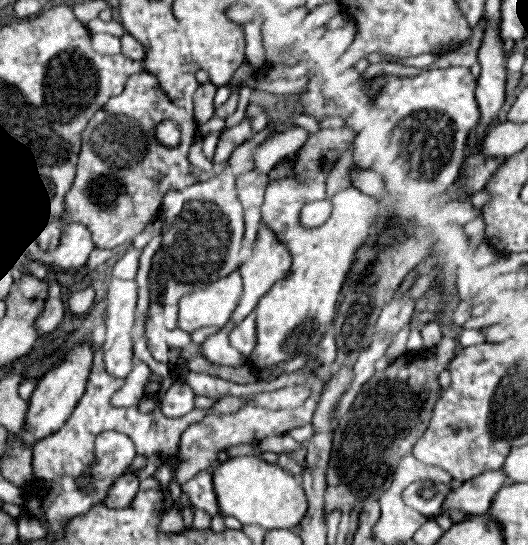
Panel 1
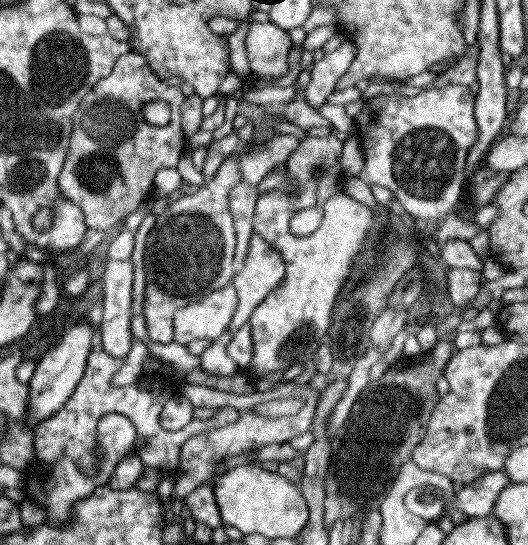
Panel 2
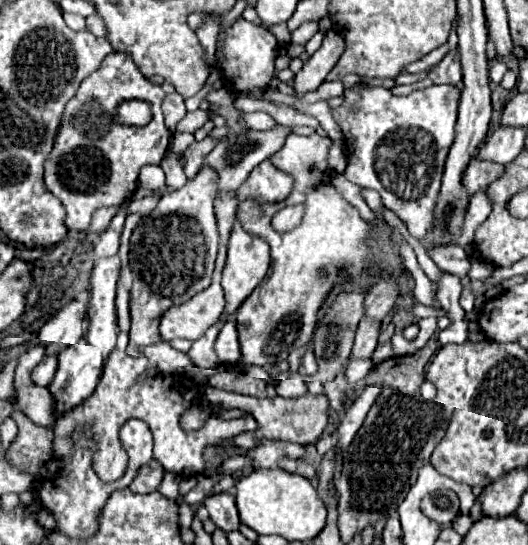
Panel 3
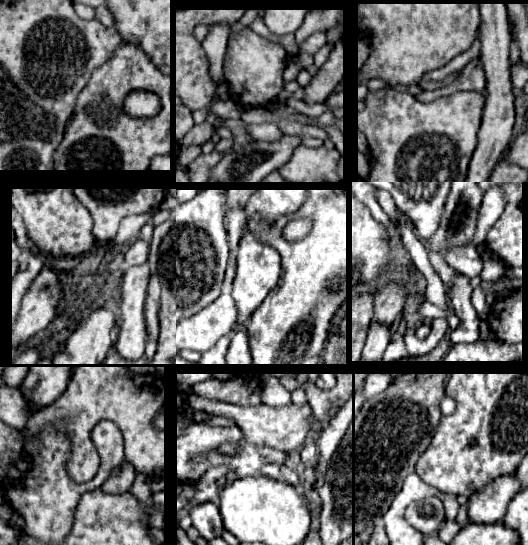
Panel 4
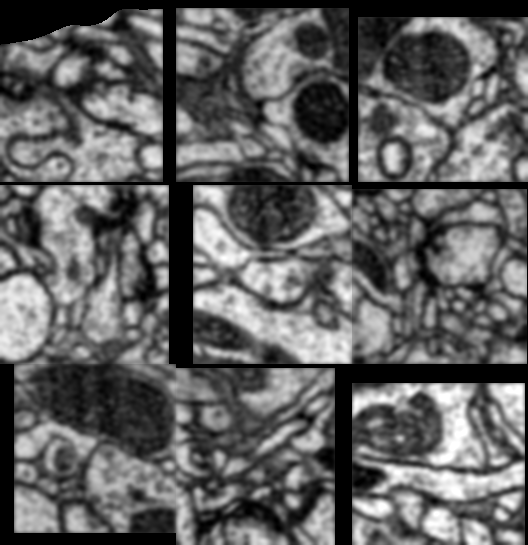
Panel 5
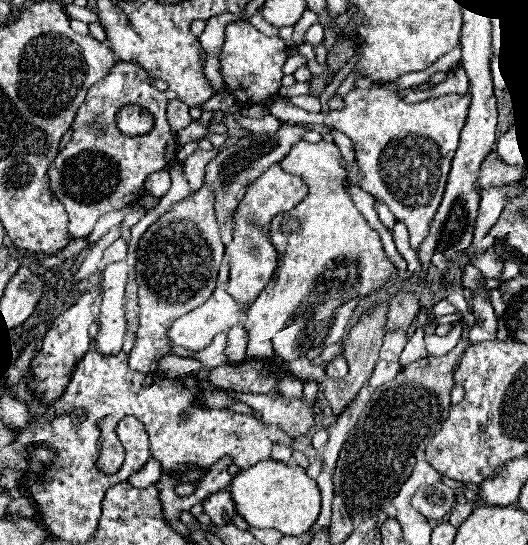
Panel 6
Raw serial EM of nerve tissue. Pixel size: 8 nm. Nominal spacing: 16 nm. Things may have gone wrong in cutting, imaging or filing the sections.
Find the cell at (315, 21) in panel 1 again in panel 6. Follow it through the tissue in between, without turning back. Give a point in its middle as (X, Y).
(315, 36)

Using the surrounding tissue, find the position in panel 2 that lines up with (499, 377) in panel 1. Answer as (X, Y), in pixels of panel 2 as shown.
(495, 379)

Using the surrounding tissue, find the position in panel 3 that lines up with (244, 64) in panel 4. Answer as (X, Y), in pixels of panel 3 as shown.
(237, 52)

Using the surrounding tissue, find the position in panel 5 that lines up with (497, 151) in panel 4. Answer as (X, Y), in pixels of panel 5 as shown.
(431, 489)

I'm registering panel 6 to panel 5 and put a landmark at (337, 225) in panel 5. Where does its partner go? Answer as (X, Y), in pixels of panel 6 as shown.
(205, 199)

